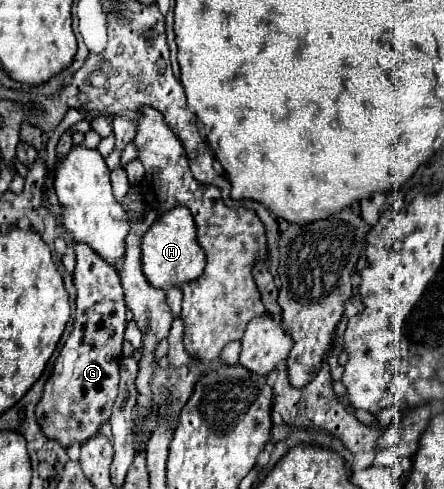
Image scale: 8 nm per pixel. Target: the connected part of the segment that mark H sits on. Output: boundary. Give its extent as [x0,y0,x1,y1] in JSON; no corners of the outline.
[142,206,204,288]

